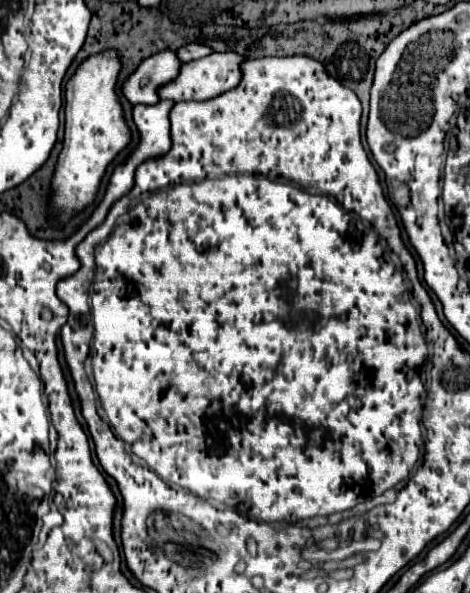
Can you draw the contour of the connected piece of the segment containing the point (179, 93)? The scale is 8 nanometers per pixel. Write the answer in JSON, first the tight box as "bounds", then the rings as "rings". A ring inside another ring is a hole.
{"bounds":[158,52,246,102],"rings":[[[214,52],[206,58],[200,60],[192,60],[188,64],[184,64],[180,68],[180,74],[174,82],[162,86],[158,90],[160,98],[168,98],[174,102],[182,102],[182,100],[208,100],[214,98],[218,94],[224,94],[228,90],[232,90],[234,86],[238,86],[238,80],[242,80],[242,62],[246,62],[244,56],[234,54],[234,52]]]}

